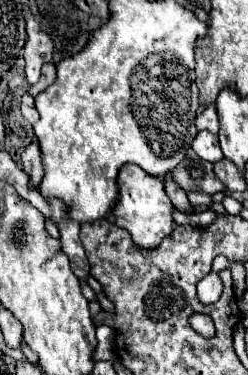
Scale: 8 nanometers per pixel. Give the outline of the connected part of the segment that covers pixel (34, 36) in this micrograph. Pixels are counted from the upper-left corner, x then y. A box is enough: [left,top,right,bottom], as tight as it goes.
[24,17,52,85]

